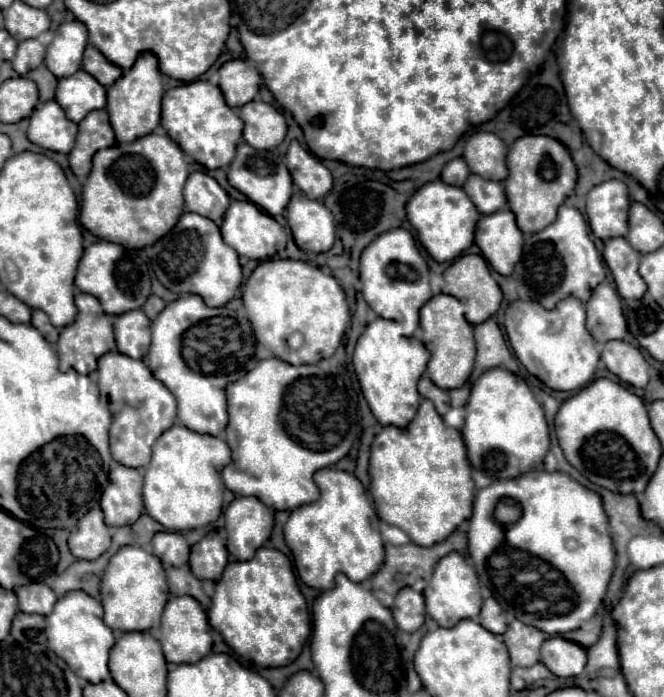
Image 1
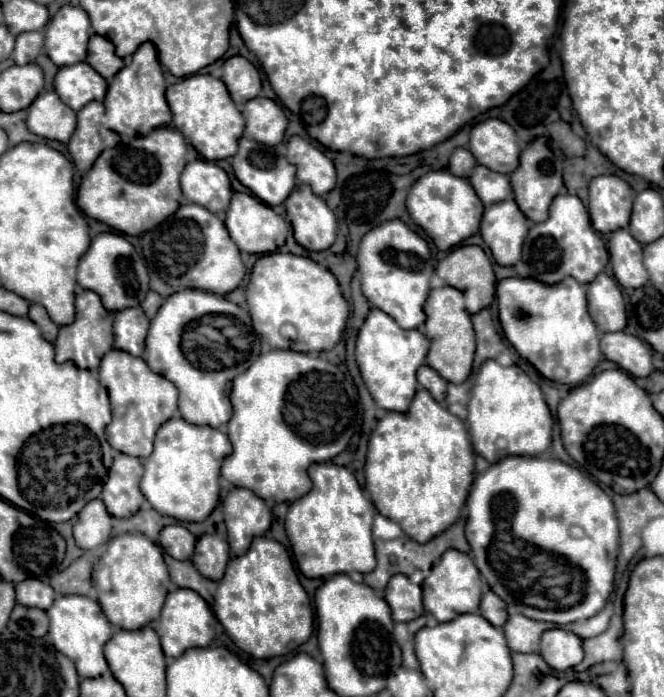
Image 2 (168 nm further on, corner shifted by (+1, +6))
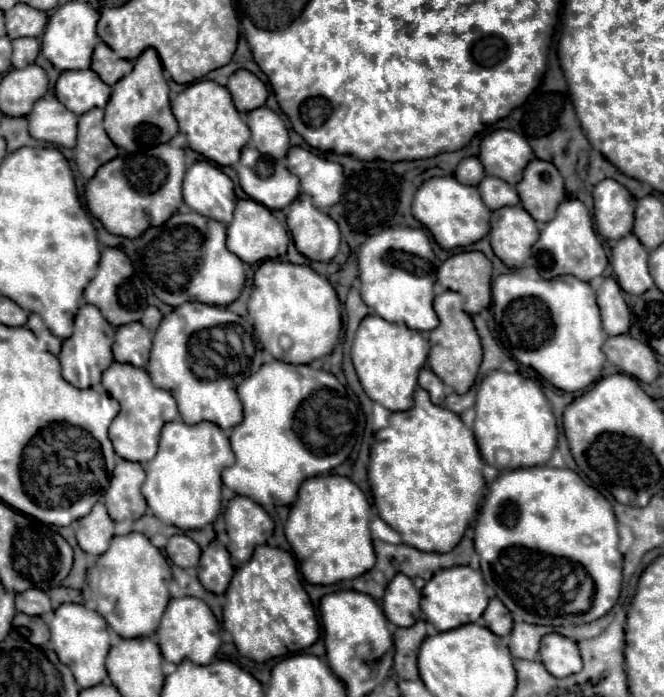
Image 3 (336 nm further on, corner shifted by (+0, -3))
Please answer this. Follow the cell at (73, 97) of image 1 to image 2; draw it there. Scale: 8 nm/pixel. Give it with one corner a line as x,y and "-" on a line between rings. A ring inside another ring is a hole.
88,63
60,67
54,79
56,93
74,111
80,111
90,101
104,101
106,85
106,79
100,77

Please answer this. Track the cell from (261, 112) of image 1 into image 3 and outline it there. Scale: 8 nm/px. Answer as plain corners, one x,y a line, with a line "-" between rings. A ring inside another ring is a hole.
261,106
247,114
247,126
251,130
251,146
261,154
283,160
289,150
289,134
285,122
267,106

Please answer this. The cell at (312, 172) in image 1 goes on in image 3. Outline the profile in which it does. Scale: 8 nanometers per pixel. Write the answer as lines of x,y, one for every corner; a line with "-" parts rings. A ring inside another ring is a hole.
293,146
287,154
287,168
301,180
301,188
313,198
317,208
329,208
339,202
343,186
343,166
325,160
305,148

